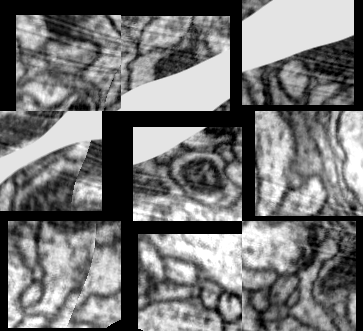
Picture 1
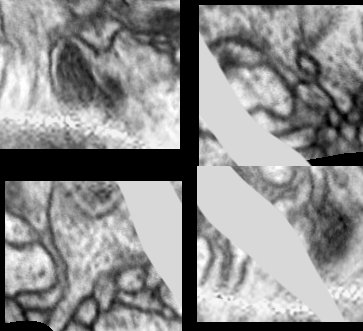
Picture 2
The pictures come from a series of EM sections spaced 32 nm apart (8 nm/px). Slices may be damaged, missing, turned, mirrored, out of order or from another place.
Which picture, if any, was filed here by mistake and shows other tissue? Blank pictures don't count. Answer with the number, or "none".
none

